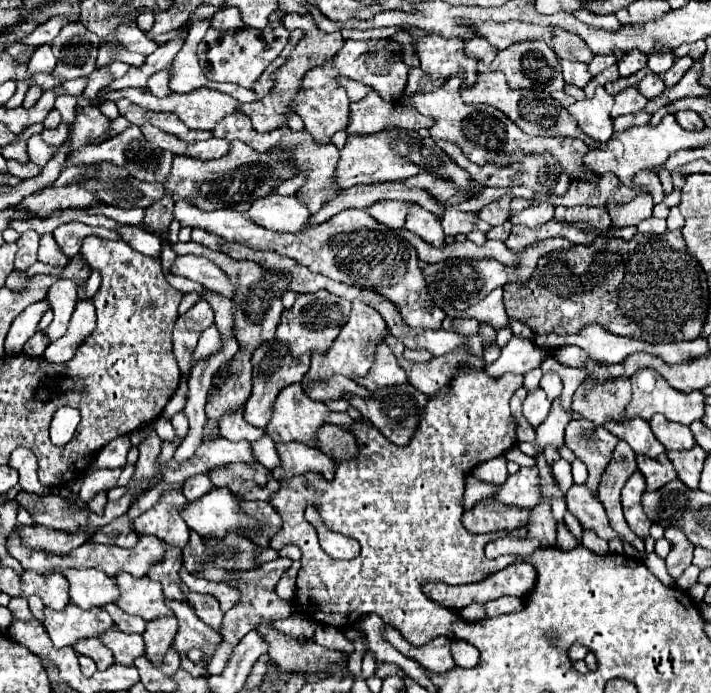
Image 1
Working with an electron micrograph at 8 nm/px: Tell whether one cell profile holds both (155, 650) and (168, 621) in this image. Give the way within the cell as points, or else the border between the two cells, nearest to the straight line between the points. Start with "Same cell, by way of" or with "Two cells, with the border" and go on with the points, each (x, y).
Same cell, by way of (153, 647)

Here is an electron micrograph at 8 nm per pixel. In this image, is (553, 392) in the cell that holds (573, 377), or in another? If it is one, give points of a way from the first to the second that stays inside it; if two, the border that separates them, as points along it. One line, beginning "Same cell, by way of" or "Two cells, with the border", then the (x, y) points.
Two cells, with the border (543, 373), (552, 371), (558, 374), (558, 376), (560, 376), (560, 378), (562, 379), (563, 390), (559, 398)

